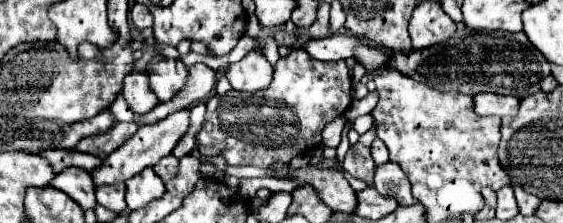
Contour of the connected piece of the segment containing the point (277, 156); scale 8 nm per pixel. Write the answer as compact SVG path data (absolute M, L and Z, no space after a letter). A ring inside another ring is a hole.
M293 50L287 58L279 58L275 64L273 72L273 82L267 86L267 90L261 90L259 94L251 94L241 98L237 102L237 96L231 96L231 92L219 96L211 96L207 100L207 114L205 114L205 124L201 132L195 136L197 138L197 150L203 156L223 156L227 164L233 166L259 166L259 168L271 168L277 162L289 164L295 156L307 154L309 150L317 148L321 144L321 132L325 124L341 116L347 106L353 100L353 80L349 76L349 66L345 60L339 62L315 62L309 58L305 50Z

